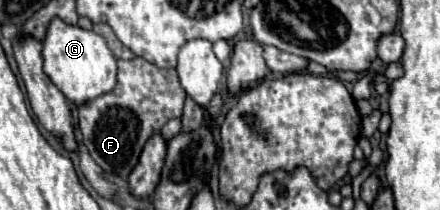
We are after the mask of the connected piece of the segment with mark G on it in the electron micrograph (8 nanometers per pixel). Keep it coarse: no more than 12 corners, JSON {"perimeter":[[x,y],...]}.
{"perimeter":[[54,19],[44,73],[74,105],[116,85],[102,35]]}

